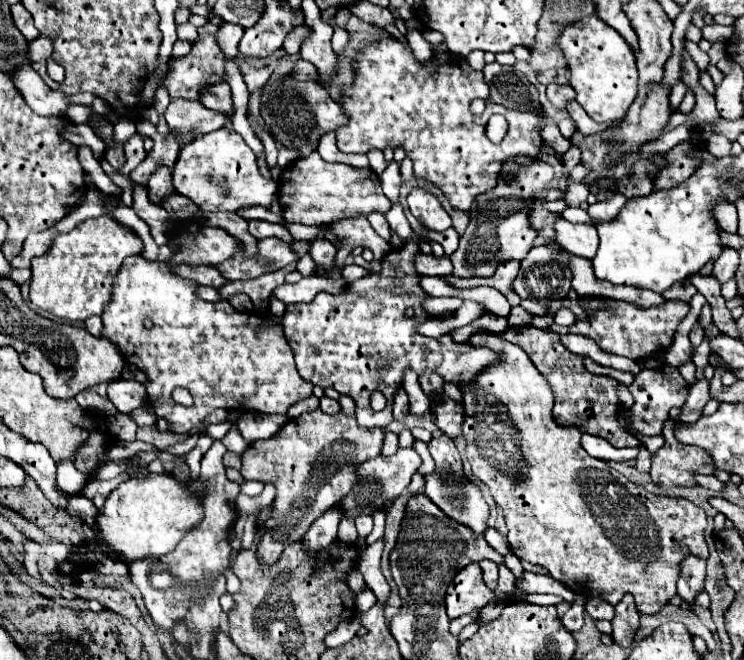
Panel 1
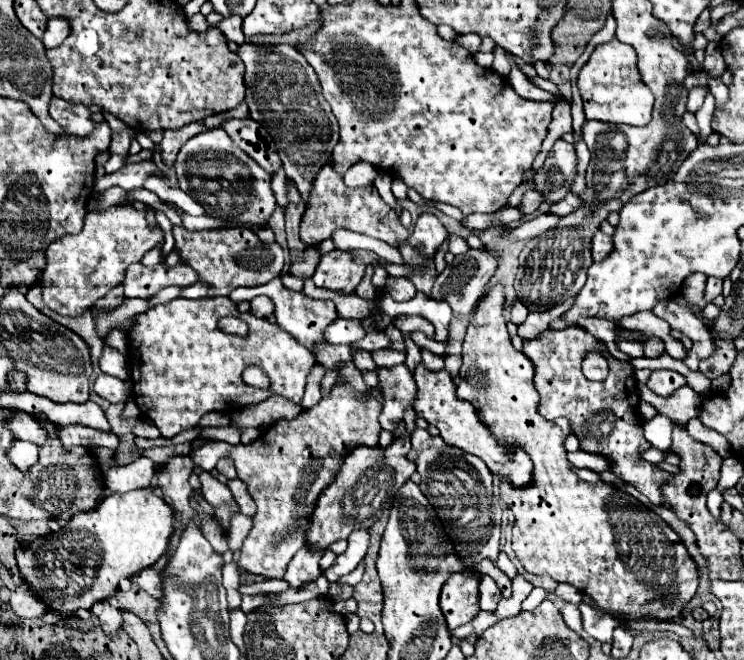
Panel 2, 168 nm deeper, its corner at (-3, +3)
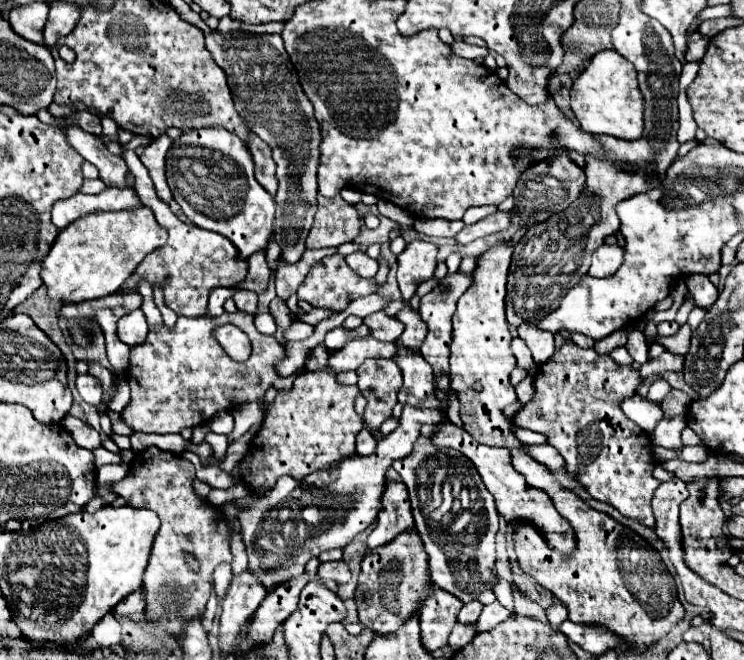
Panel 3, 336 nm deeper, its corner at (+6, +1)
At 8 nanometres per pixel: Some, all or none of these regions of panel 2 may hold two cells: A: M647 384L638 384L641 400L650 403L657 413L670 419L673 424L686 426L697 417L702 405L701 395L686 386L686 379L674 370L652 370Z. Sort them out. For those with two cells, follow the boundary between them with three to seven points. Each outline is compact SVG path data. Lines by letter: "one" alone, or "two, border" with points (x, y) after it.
A: two, border (646, 386), (665, 397), (672, 394), (679, 387), (685, 386)

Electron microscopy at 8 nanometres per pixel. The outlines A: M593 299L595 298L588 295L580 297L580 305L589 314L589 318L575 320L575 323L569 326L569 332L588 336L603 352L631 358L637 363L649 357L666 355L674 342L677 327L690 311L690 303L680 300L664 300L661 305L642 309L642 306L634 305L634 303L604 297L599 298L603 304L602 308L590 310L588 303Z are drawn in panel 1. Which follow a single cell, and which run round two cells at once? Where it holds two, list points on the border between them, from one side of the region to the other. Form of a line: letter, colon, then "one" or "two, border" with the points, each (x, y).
A: one

